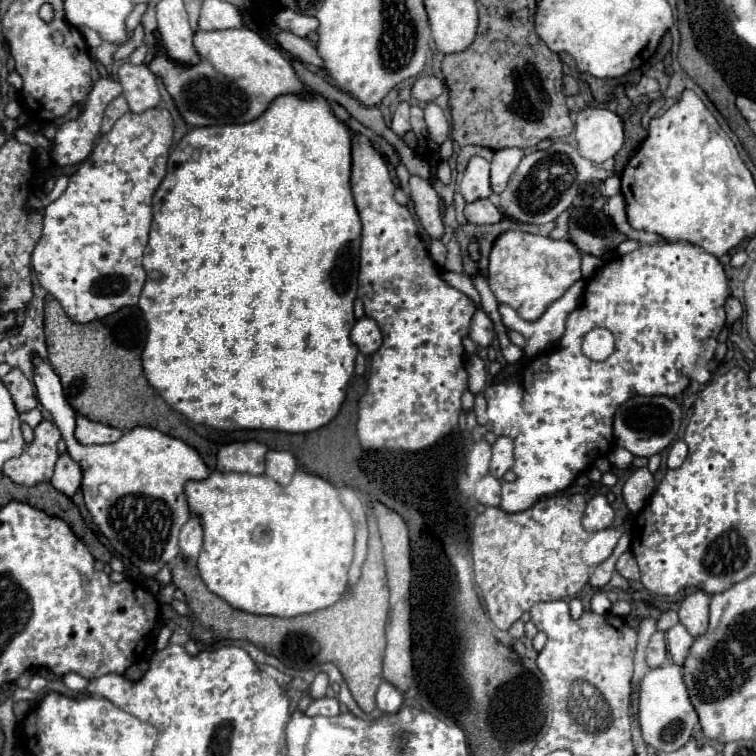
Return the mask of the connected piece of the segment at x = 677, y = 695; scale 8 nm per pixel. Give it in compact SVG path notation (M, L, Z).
M668 662L666 666L658 666L646 672L640 682L640 728L644 742L654 746L660 752L674 752L682 748L690 736L694 726L698 724L698 714L688 698L688 688L684 684L684 674L678 664Z

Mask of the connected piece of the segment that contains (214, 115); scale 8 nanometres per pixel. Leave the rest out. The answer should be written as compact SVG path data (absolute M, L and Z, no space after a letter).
M250 28L214 32L200 30L194 34L194 46L202 56L200 64L196 66L176 64L168 60L164 54L154 58L148 66L156 76L164 80L180 114L190 126L246 124L264 114L264 110L278 96L310 96L310 90L298 80L290 60Z

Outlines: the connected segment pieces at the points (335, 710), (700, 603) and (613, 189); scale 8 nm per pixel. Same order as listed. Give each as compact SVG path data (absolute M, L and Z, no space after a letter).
M320 698L314 700L308 708L306 708L308 716L338 716L340 714L340 702L336 698Z
M706 592L688 594L680 604L680 622L688 628L692 638L702 636L708 628L708 604L710 596Z
M612 176L612 178L604 180L602 186L600 186L600 190L602 190L602 194L604 194L606 198L616 196L616 194L620 192L620 180L618 180L618 176Z

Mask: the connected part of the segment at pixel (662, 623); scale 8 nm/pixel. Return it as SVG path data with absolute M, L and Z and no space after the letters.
M668 610L668 612L664 612L660 618L658 618L658 628L662 630L662 632L666 632L668 628L672 628L672 626L676 626L678 624L678 614L674 612L674 610Z

